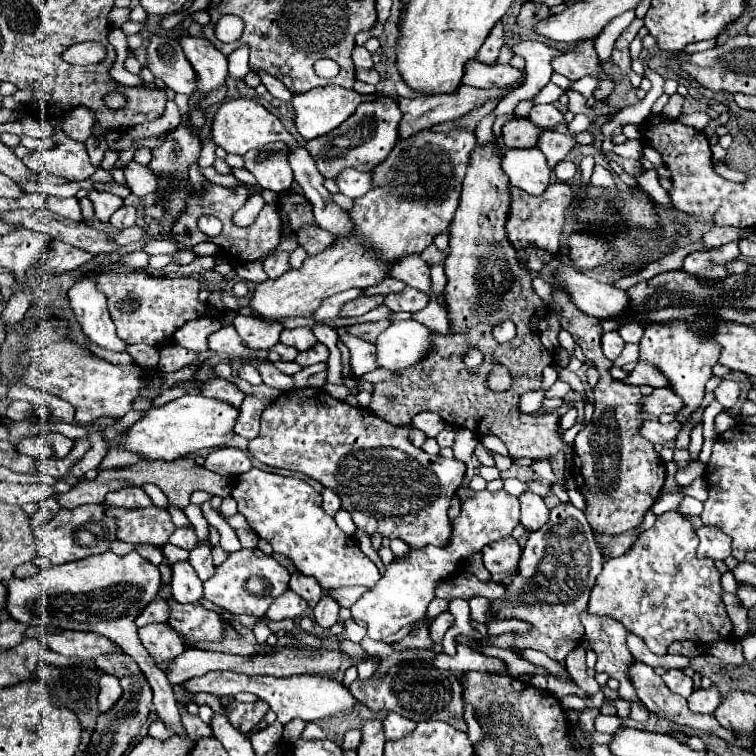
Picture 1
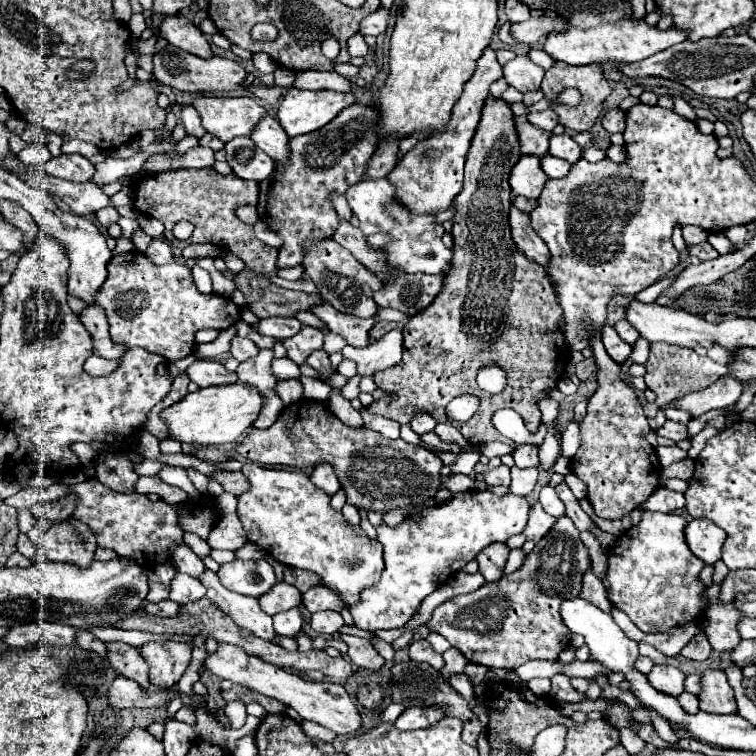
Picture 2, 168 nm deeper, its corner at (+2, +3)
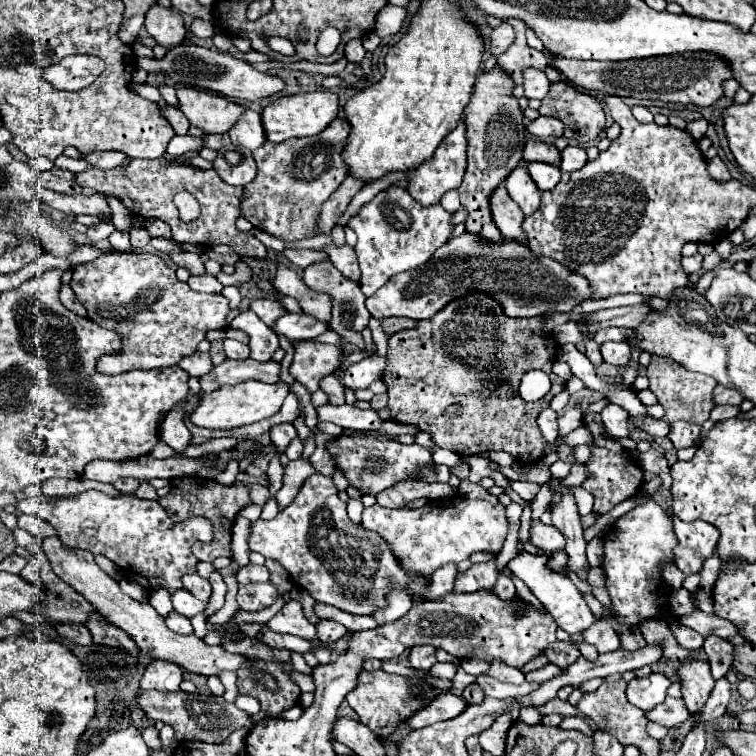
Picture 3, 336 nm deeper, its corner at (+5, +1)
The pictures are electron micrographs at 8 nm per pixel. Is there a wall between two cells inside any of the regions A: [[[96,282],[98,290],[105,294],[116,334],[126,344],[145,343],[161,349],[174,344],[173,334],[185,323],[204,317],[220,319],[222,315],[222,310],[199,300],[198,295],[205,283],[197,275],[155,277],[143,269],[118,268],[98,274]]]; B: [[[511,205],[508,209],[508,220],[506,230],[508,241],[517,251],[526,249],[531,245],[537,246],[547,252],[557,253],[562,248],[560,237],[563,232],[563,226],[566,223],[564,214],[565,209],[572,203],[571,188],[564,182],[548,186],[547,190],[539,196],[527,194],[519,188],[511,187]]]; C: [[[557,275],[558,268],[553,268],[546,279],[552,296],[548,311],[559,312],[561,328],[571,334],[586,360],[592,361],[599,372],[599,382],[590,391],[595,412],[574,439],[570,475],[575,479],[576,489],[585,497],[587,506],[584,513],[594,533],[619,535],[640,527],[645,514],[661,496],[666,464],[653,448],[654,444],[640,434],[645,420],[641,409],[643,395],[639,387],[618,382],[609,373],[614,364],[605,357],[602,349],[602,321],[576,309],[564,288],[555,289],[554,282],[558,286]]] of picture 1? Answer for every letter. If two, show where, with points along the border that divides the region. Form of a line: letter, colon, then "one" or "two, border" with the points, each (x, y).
A: one
B: one
C: one

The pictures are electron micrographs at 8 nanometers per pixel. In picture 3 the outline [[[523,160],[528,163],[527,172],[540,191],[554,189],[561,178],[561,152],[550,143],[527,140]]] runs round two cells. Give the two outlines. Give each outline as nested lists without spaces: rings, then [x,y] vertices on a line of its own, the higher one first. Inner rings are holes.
[[[527,140],[523,150],[523,160],[527,163],[539,162],[560,168],[561,152],[553,144]]]
[[[539,162],[528,163],[527,172],[538,189],[543,192],[554,189],[561,178],[561,168]]]

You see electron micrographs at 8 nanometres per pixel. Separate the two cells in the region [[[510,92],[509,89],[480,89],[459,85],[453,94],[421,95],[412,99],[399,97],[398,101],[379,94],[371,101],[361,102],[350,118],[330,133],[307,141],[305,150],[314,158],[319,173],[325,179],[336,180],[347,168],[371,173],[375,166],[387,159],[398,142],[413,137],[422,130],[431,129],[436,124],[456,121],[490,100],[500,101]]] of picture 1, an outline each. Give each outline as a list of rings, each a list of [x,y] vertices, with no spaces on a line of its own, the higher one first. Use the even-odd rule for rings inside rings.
[[[459,85],[458,90],[453,94],[421,95],[412,99],[399,97],[398,105],[402,118],[399,122],[398,141],[400,142],[406,138],[413,137],[418,132],[422,132],[422,130],[431,129],[436,124],[451,122],[452,120],[456,121],[458,118],[471,112],[474,108],[483,106],[483,104],[490,100],[500,101],[500,99],[503,99],[510,92],[509,89],[480,89],[473,86]]]
[[[379,94],[371,101],[361,102],[350,118],[330,133],[307,141],[305,150],[311,158],[314,158],[319,173],[325,179],[336,180],[339,174],[347,168],[371,173],[375,166],[387,159],[395,144],[398,144],[401,118],[398,101],[387,95]]]

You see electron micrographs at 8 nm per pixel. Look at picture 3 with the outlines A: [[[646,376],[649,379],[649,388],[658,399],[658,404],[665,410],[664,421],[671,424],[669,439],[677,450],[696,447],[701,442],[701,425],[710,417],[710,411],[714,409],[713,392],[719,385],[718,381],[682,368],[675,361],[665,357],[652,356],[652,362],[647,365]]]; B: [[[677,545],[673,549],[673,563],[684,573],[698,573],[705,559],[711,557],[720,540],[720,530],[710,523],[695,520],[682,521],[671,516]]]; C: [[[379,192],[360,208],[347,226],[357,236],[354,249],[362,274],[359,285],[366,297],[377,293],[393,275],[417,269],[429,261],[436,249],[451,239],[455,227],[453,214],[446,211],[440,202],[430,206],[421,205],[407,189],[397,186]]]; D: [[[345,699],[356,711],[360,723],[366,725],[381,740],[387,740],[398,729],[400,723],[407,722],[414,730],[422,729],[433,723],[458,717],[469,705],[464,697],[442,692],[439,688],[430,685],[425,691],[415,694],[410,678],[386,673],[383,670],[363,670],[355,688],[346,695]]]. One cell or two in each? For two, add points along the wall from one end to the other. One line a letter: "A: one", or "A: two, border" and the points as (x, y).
A: two, border (672, 424), (675, 420), (681, 419), (695, 422), (700, 426)
B: one
C: one
D: two, border (442, 693), (417, 710), (408, 721)

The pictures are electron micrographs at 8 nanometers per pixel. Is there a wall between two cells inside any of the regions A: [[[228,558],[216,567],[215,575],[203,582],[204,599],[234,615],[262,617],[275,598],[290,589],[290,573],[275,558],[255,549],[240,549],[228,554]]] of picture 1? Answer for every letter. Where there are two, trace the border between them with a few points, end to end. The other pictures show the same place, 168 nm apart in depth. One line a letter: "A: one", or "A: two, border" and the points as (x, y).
A: one

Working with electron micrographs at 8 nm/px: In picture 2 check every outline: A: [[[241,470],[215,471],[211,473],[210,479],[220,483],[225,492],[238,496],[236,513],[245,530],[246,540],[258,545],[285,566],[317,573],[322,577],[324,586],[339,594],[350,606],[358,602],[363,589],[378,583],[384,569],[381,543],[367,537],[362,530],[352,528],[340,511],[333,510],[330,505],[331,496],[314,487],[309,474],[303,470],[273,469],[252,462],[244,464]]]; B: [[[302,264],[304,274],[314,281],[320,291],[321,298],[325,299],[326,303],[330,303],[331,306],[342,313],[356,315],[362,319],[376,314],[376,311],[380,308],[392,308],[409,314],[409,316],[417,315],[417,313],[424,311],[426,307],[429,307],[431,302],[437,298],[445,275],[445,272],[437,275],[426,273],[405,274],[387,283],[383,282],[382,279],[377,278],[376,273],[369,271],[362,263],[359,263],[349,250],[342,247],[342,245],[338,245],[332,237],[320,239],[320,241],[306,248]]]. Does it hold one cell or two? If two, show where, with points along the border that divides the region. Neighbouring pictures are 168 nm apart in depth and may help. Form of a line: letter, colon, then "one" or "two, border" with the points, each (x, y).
A: two, border (240, 472), (245, 476), (248, 485), (239, 496)
B: two, border (387, 283), (372, 295), (373, 300), (380, 307)

